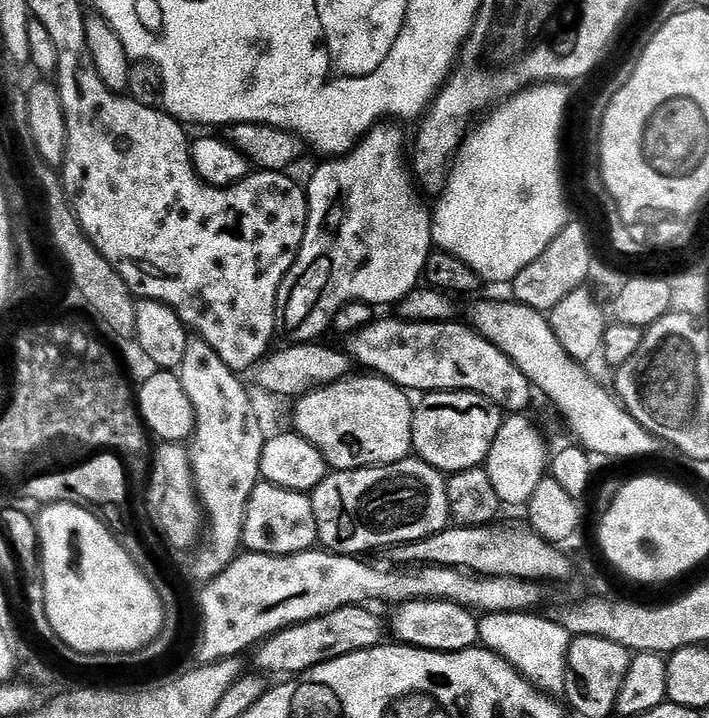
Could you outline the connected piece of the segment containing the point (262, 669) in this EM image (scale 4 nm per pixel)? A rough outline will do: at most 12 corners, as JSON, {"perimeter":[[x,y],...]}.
{"perimeter":[[349,606],[273,632],[260,674],[299,674],[374,648],[386,624]]}

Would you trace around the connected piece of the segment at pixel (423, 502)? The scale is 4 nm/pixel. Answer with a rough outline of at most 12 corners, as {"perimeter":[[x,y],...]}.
{"perimeter":[[419,458],[336,470],[312,489],[327,551],[359,557],[449,527]]}

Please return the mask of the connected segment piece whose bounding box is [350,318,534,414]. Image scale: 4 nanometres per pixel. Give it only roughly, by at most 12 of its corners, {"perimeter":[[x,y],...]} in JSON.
{"perimeter":[[373,319],[353,361],[520,414],[526,374],[467,323]]}

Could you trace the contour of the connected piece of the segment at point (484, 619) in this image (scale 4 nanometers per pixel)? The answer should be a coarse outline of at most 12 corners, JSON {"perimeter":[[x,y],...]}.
{"perimeter":[[490,612],[479,643],[528,682],[565,671],[570,634],[540,614]]}

